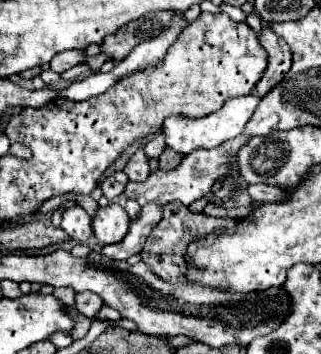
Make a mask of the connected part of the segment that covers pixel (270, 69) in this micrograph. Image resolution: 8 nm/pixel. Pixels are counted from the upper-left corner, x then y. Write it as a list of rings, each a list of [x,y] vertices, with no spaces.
[[[269,28],[261,32],[259,42],[267,52],[267,68],[265,68],[265,72],[263,72],[259,84],[255,86],[253,92],[255,92],[255,96],[263,98],[267,94],[267,90],[275,88],[283,80],[283,76],[289,72],[291,52],[289,52],[289,46]]]

